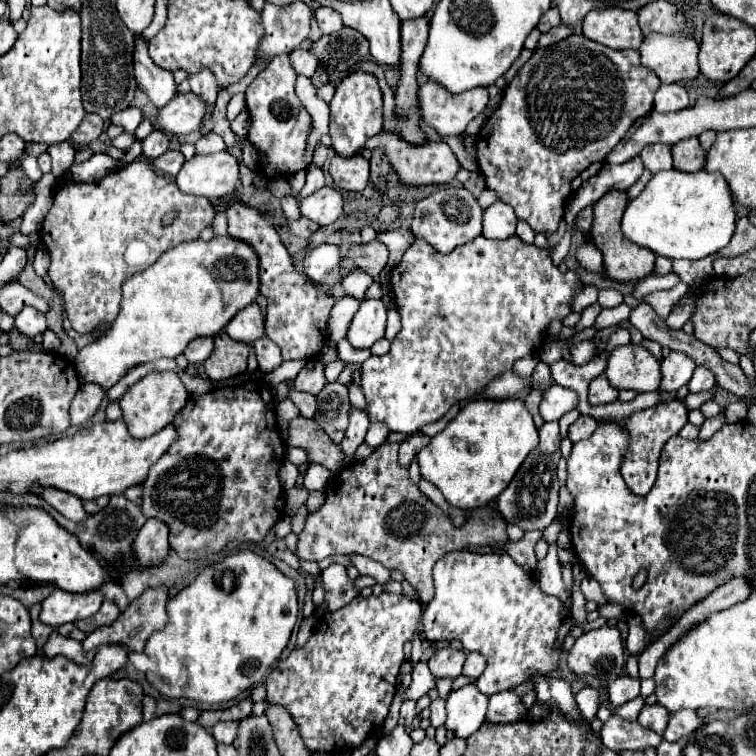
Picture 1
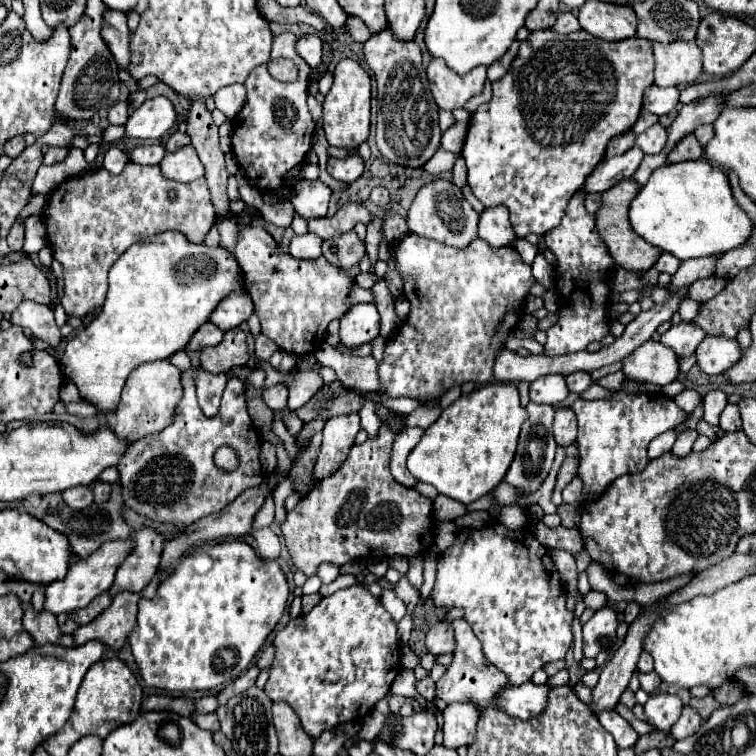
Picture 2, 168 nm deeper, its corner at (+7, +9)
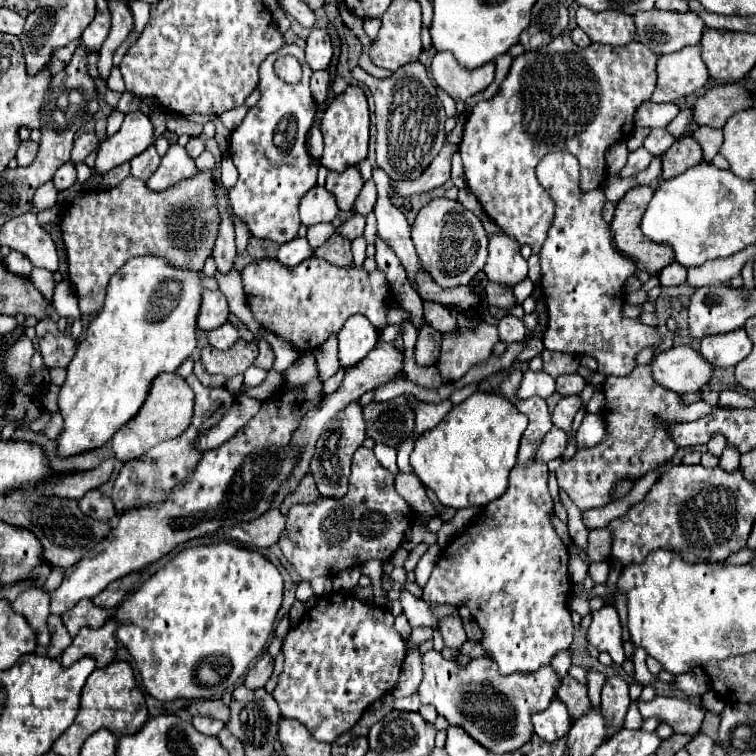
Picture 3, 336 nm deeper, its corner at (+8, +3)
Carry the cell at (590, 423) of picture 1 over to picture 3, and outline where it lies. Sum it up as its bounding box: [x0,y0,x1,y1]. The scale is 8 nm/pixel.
[536,428,568,464]

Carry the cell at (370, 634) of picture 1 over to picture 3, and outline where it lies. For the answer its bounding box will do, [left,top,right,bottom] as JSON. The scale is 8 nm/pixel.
[272,592,406,744]

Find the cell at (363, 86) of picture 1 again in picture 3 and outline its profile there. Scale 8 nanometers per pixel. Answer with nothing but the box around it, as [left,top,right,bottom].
[320,86,368,172]

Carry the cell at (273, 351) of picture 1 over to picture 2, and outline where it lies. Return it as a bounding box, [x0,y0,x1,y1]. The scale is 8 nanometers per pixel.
[255,336,277,360]

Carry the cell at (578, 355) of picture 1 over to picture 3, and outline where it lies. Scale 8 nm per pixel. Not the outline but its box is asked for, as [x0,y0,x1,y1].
[536,152,658,376]

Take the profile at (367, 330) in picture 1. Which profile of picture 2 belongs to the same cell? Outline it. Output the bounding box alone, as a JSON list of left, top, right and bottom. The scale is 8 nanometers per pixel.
[341,304,379,348]

